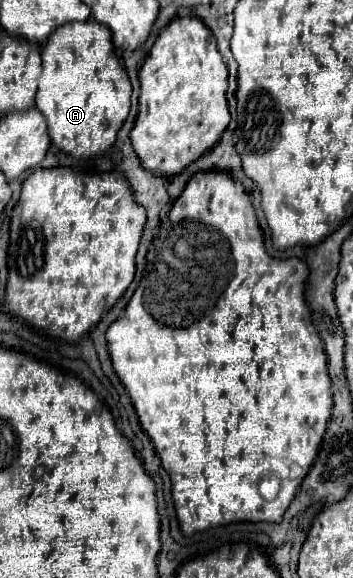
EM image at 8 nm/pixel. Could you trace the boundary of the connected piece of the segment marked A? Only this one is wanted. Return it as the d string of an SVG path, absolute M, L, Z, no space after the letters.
M96 21L70 23L56 29L42 47L42 75L36 107L46 117L50 139L74 157L104 153L116 139L130 111L132 85L110 41L110 29Z

